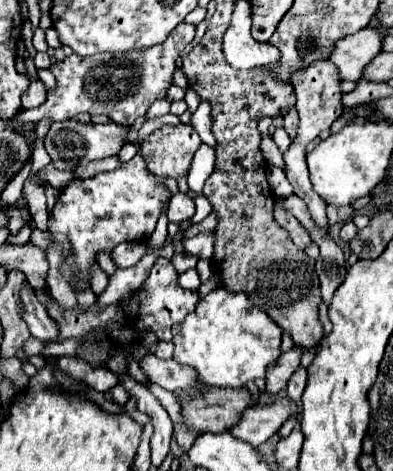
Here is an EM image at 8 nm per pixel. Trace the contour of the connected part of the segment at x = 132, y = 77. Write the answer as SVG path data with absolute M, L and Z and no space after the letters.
M182 22L174 28L174 32L166 38L166 42L156 44L144 50L130 50L124 54L96 54L96 56L78 56L72 54L62 62L52 64L52 74L58 80L56 90L48 92L48 100L32 110L20 110L16 120L20 124L38 124L42 118L70 120L80 112L88 112L90 116L108 116L118 124L132 126L138 116L144 116L152 102L158 98L166 98L168 88L172 86L172 74L176 70L176 58L180 50L194 40L196 26Z

